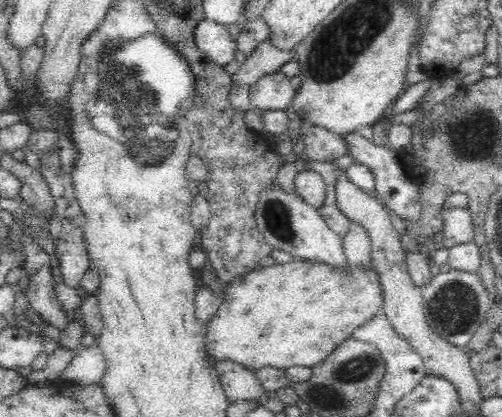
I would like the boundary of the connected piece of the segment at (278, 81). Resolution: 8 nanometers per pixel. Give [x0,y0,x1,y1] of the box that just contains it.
[249,72,296,110]

